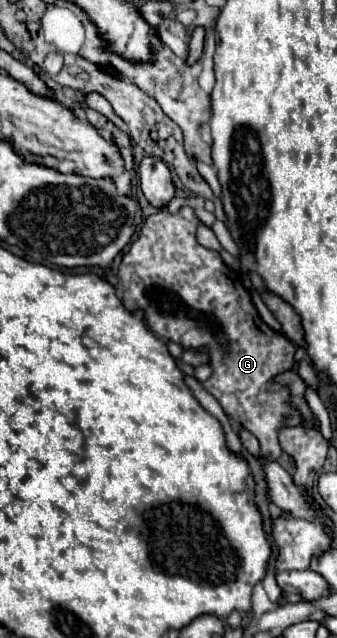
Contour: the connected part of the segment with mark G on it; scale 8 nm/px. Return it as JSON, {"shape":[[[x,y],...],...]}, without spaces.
{"shape":[[[145,157],[139,163],[139,179],[141,179],[141,191],[145,199],[159,211],[145,219],[139,239],[123,255],[123,275],[119,265],[119,277],[123,279],[123,305],[129,311],[143,309],[149,329],[161,339],[175,341],[183,347],[193,347],[193,349],[207,347],[213,375],[203,383],[203,387],[221,403],[221,407],[229,417],[233,417],[235,421],[241,419],[239,423],[259,439],[261,455],[265,455],[267,459],[279,459],[283,453],[277,441],[279,429],[287,425],[299,425],[301,417],[291,405],[287,405],[287,399],[289,399],[287,389],[273,383],[271,377],[293,367],[295,345],[287,341],[283,335],[269,329],[261,321],[257,309],[251,303],[249,291],[241,283],[241,277],[229,271],[229,267],[221,261],[221,255],[217,251],[211,251],[199,245],[195,237],[199,219],[193,213],[193,209],[181,207],[177,213],[169,213],[163,209],[175,197],[175,185],[171,181],[169,167],[157,157]]]}

